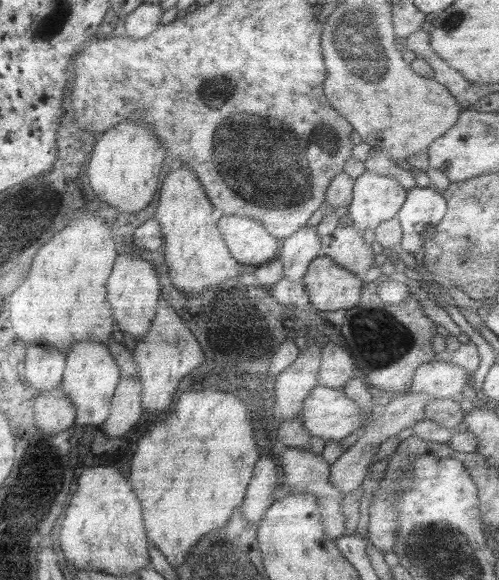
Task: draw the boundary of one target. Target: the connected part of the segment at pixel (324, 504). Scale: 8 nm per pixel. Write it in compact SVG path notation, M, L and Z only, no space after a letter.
M281 447L281 449L283 449L283 452L279 452L277 458L279 459L279 464L281 464L282 478L285 480L285 486L287 486L285 492L313 495L313 499L317 503L317 513L319 513L319 519L321 519L323 535L332 541L337 537L345 536L344 523L346 519L340 512L340 504L344 496L335 489L335 486L331 486L331 483L329 483L329 464L320 455L309 451L287 447Z

